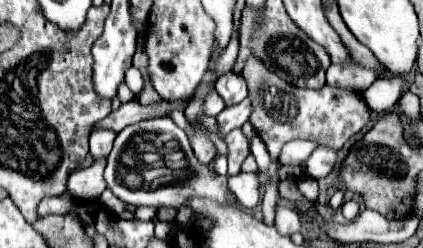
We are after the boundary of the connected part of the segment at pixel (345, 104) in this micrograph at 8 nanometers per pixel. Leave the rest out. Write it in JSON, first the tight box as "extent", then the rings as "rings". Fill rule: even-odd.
{"extent":[242,56,368,160],"rings":[[[248,56],[242,78],[248,86],[248,96],[252,102],[252,114],[248,122],[254,126],[258,136],[264,140],[270,158],[278,160],[282,146],[288,140],[312,140],[318,146],[340,150],[360,128],[368,122],[368,106],[360,94],[340,92],[340,88],[322,86],[320,90],[296,88],[282,78],[274,76],[272,70],[264,66],[258,56]]]}

